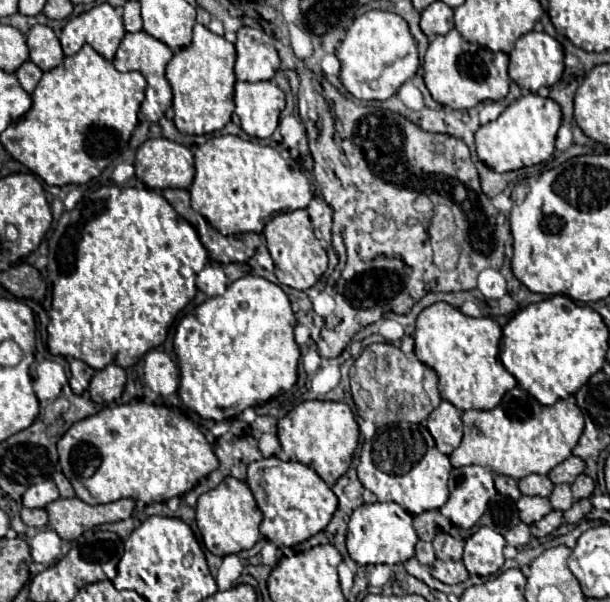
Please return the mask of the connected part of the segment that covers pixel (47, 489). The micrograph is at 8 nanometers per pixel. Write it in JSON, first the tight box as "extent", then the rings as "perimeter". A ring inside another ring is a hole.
{"extent":[23,480,59,508],"perimeter":[[[45,480],[41,484],[35,484],[25,490],[23,494],[23,506],[27,508],[45,508],[49,502],[59,498],[59,490],[53,480]]]}

